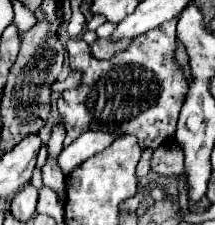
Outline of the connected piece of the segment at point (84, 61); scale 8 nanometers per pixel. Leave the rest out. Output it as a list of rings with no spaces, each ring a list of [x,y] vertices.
[[[177,18],[137,36],[127,50],[115,54],[111,60],[97,60],[91,56],[91,46],[83,42],[83,38],[67,42],[71,70],[83,72],[83,84],[63,92],[57,100],[59,116],[65,126],[63,146],[89,130],[135,134],[141,148],[159,148],[175,134],[177,116],[187,90],[187,86],[183,86],[183,76],[171,66],[177,38],[175,24]]]

